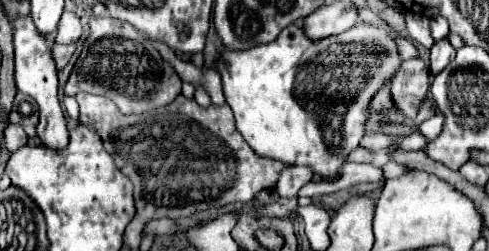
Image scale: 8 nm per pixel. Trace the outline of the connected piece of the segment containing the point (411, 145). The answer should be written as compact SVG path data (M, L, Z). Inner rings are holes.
M414 131L412 135L404 137L404 141L400 143L400 147L402 147L404 151L418 151L418 149L422 149L422 147L424 147L424 137L422 137L422 133L420 133L420 131Z

